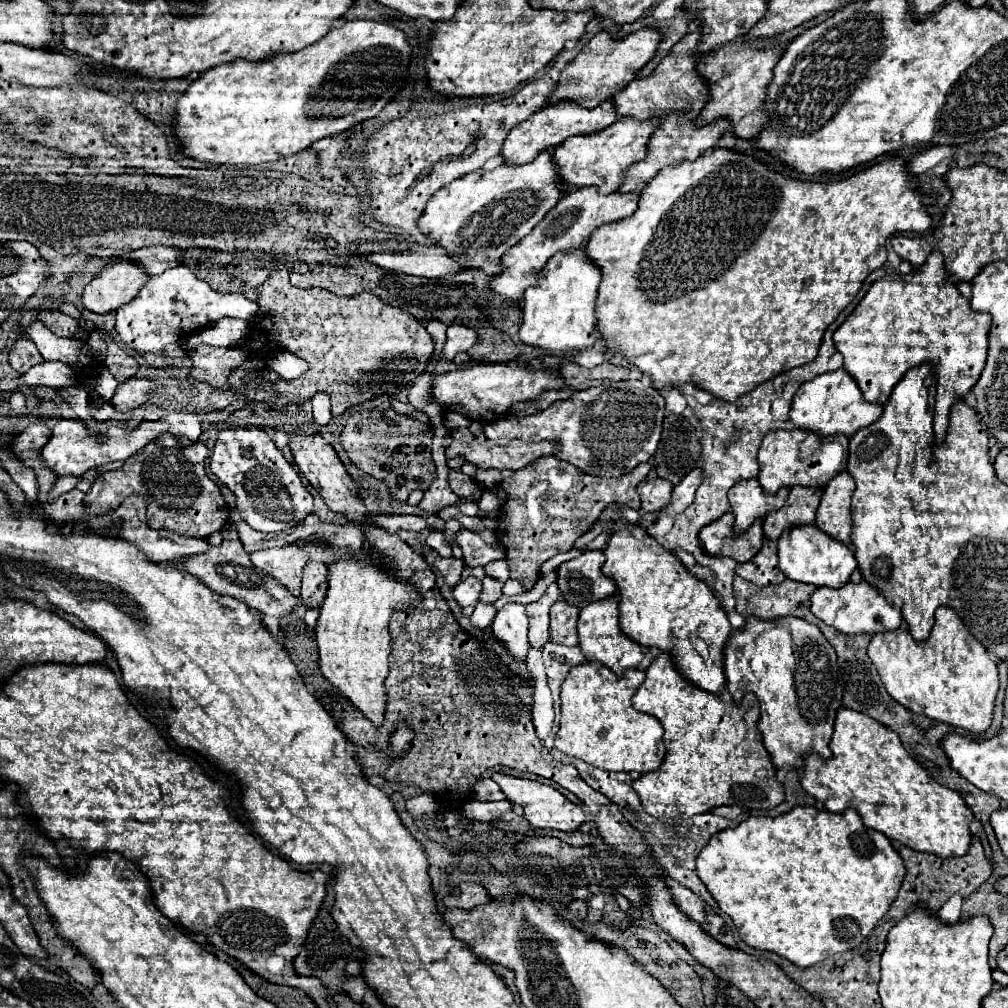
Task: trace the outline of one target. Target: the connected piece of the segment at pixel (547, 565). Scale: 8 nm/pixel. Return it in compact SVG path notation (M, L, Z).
M572 548L570 551L565 553L559 553L543 563L541 566L541 572L542 574L547 574L549 571L557 569L561 563L569 561L575 557L578 557L578 549L576 548Z

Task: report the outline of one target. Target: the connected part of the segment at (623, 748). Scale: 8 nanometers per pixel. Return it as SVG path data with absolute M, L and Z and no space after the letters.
M596 661L574 667L568 673L568 679L564 679L560 693L562 717L556 733L558 751L606 771L640 775L658 771L666 753L662 743L662 725L656 717L638 713L632 707L632 695L638 691L642 681L644 673L638 669L628 669L622 675L616 675L610 667Z

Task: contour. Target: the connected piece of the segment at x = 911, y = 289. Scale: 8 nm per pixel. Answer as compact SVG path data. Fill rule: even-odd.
M932 253L924 267L914 269L908 277L878 279L836 329L834 345L844 357L844 369L856 379L868 403L884 405L884 399L890 397L906 371L918 365L934 365L938 379L934 443L942 443L948 431L950 409L980 379L988 355L990 327L990 315L970 309L968 299L950 283L942 255Z

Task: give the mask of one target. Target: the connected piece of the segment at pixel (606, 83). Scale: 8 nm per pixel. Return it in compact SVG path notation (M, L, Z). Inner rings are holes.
M644 27L622 39L614 39L608 31L596 33L584 51L564 69L564 75L560 75L560 87L556 87L556 95L552 95L548 103L572 99L586 107L594 107L600 101L612 99L630 83L630 75L636 75L650 59L654 59L660 41L662 31L656 27Z

